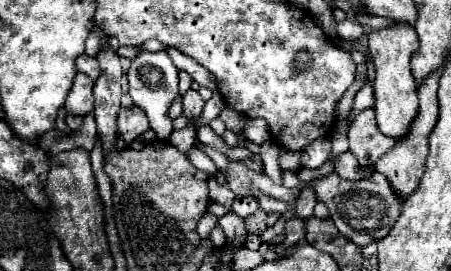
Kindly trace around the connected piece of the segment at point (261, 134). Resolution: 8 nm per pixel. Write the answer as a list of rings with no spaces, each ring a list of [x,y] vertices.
[[[248,118],[246,120],[246,128],[244,128],[244,138],[256,142],[256,144],[262,144],[264,140],[270,138],[270,128],[266,124],[266,120],[262,118]]]

